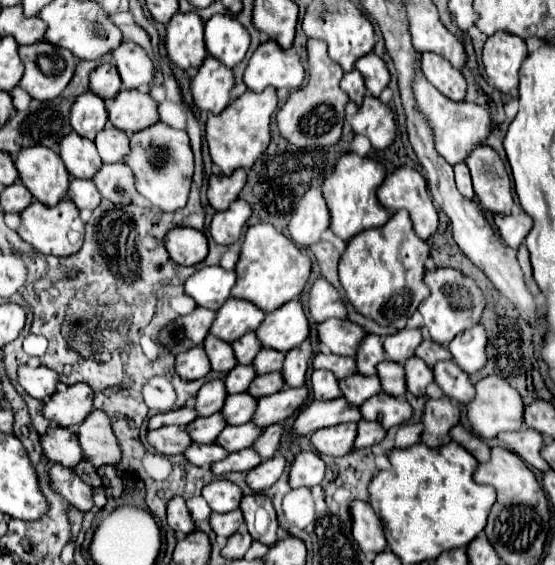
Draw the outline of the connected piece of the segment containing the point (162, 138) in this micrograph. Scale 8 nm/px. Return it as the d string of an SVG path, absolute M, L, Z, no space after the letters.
M157 122L149 128L131 134L129 144L131 152L123 158L123 164L127 164L133 170L137 192L145 196L149 204L153 208L159 208L161 212L175 212L183 208L187 204L193 176L193 152L189 146L187 132Z

